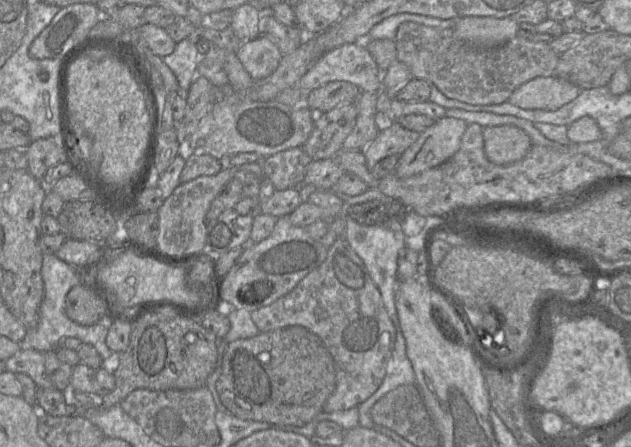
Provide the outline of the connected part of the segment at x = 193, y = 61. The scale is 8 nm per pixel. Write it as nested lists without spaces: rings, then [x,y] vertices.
[[[195,27],[195,32],[192,35],[176,43],[174,51],[171,54],[162,57],[166,65],[174,73],[178,82],[179,90],[185,93],[195,79],[196,75],[198,74],[199,64],[203,63],[203,56],[200,56],[200,53],[197,49],[197,42],[199,39],[200,36],[198,35],[198,33],[196,33]]]

